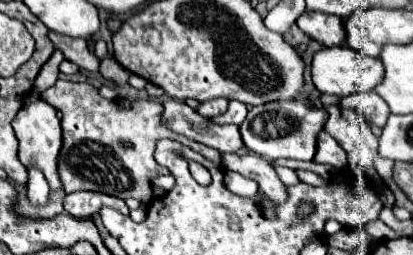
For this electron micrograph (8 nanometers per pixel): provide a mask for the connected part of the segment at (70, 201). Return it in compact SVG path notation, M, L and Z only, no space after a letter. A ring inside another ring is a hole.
M73 192L73 194L67 194L65 198L65 210L71 216L93 216L105 206L115 208L121 214L129 214L129 208L121 198L107 196L101 192Z

